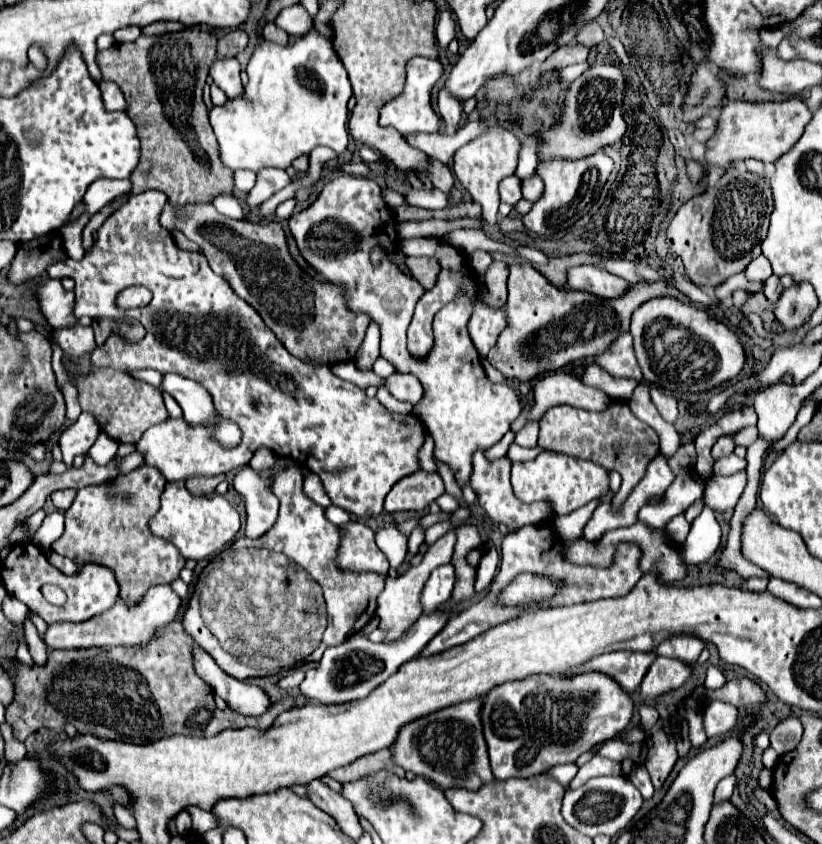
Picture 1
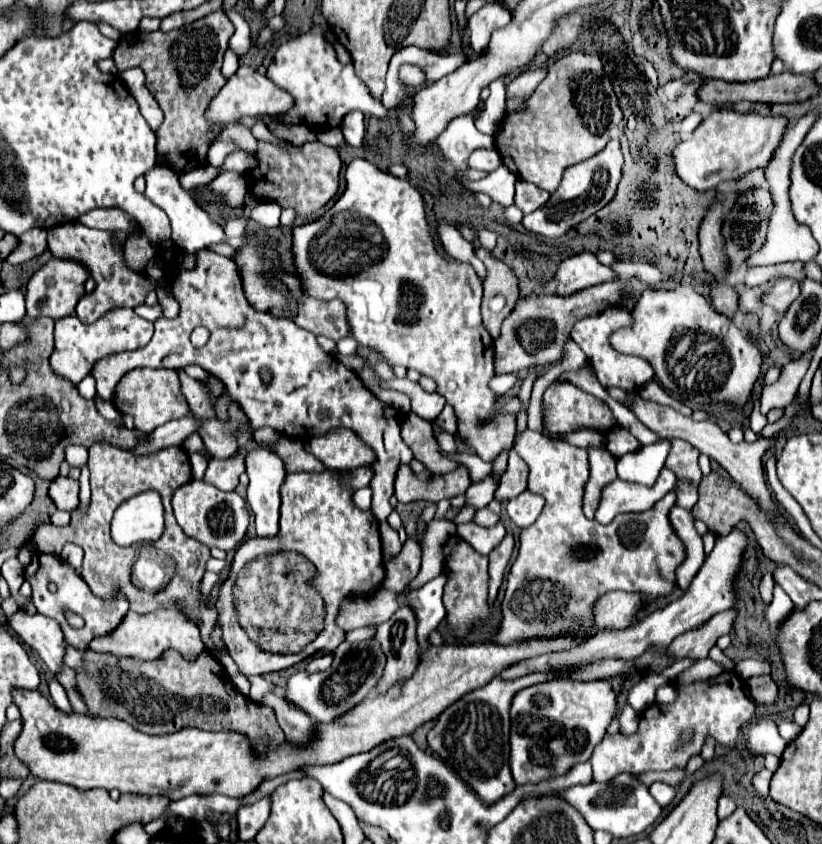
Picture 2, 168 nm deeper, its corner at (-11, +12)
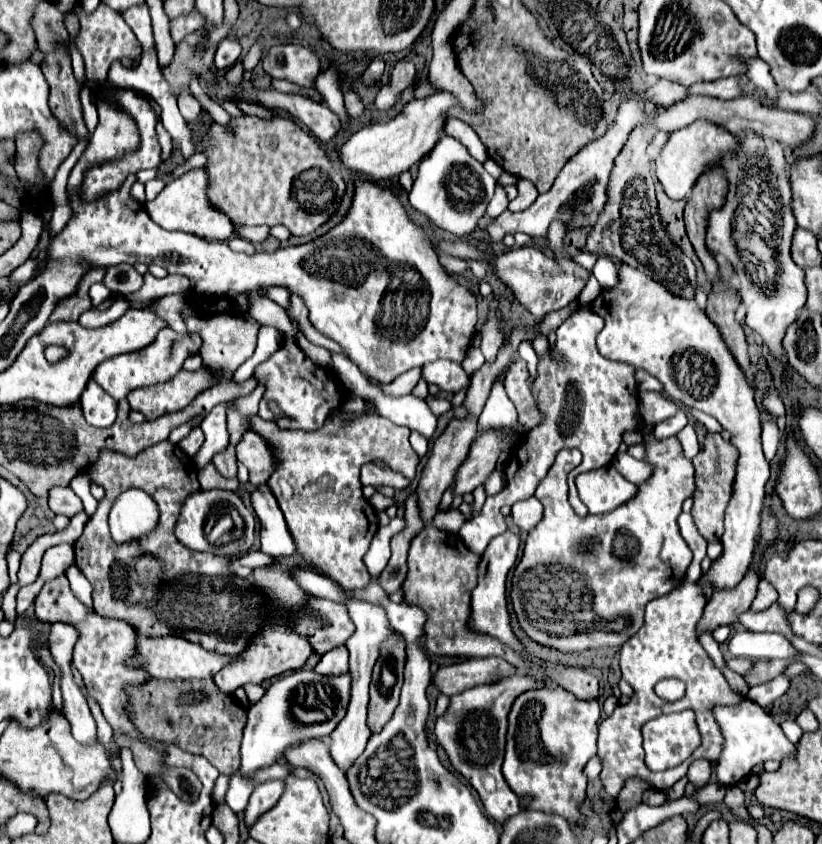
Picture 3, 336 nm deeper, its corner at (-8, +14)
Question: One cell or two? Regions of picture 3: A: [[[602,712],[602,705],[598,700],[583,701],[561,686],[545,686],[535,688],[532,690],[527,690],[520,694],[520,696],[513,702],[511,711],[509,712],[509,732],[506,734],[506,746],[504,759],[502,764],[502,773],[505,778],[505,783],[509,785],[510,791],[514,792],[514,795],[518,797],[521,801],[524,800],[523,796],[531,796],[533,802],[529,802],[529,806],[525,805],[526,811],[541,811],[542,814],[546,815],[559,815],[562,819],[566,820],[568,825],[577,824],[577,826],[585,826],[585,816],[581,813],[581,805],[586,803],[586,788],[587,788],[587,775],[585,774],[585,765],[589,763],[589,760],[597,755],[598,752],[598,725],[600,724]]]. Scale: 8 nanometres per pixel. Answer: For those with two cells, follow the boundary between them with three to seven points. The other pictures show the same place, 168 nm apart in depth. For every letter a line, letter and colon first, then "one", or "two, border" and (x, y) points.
A: one

